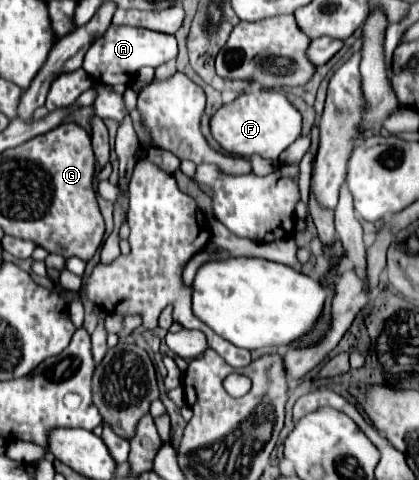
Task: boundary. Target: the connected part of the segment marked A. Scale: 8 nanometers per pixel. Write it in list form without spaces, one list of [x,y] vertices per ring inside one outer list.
[[[110,24],[108,32],[104,32],[102,38],[98,38],[90,50],[84,56],[84,70],[102,84],[130,84],[134,80],[134,74],[142,68],[142,66],[160,66],[172,58],[176,58],[178,54],[178,46],[176,46],[176,38],[168,36],[162,32],[152,32],[152,30],[144,30],[144,28],[134,28],[134,26],[116,26]]]

